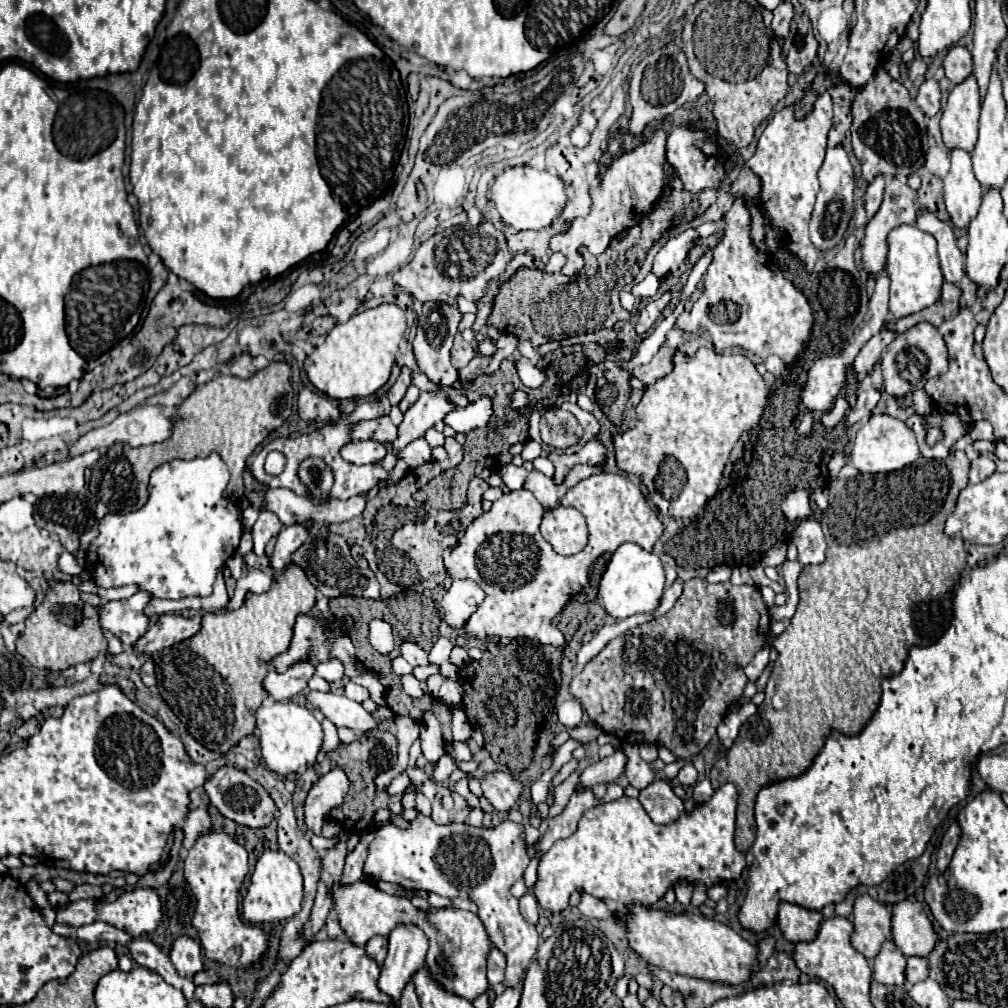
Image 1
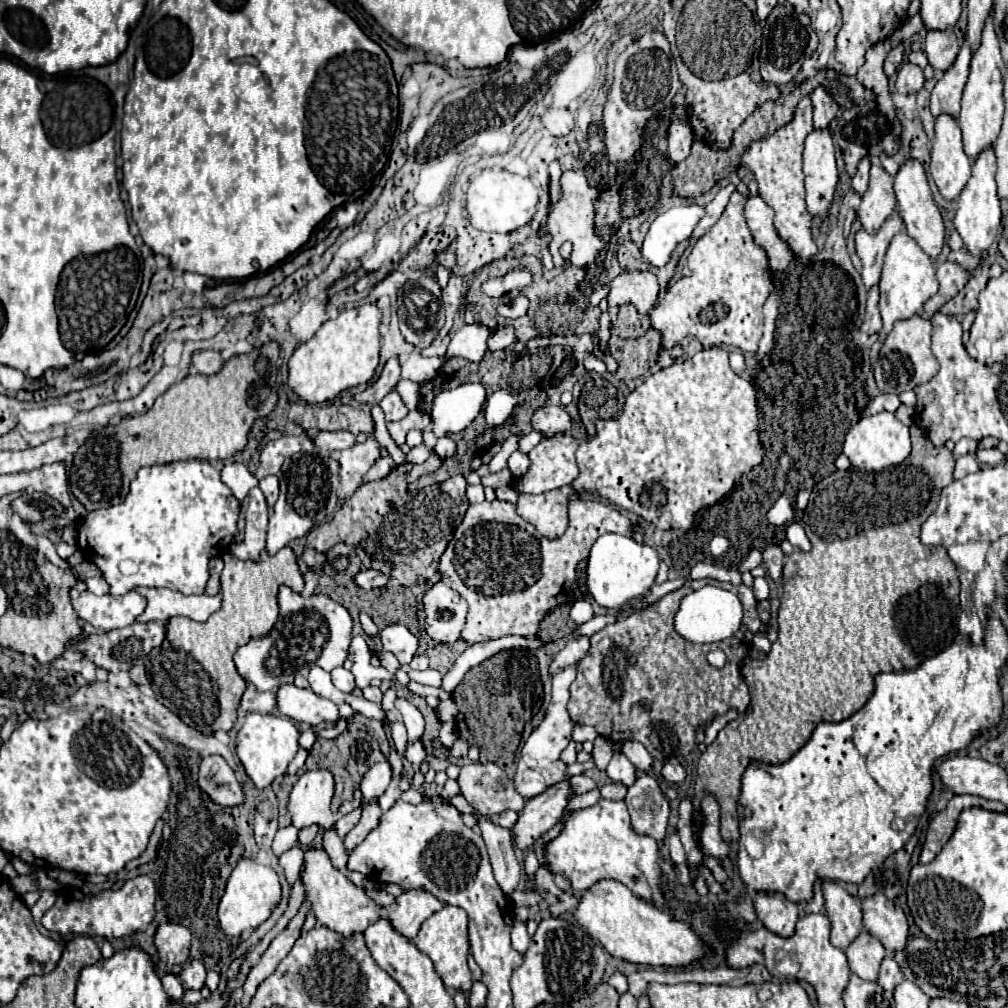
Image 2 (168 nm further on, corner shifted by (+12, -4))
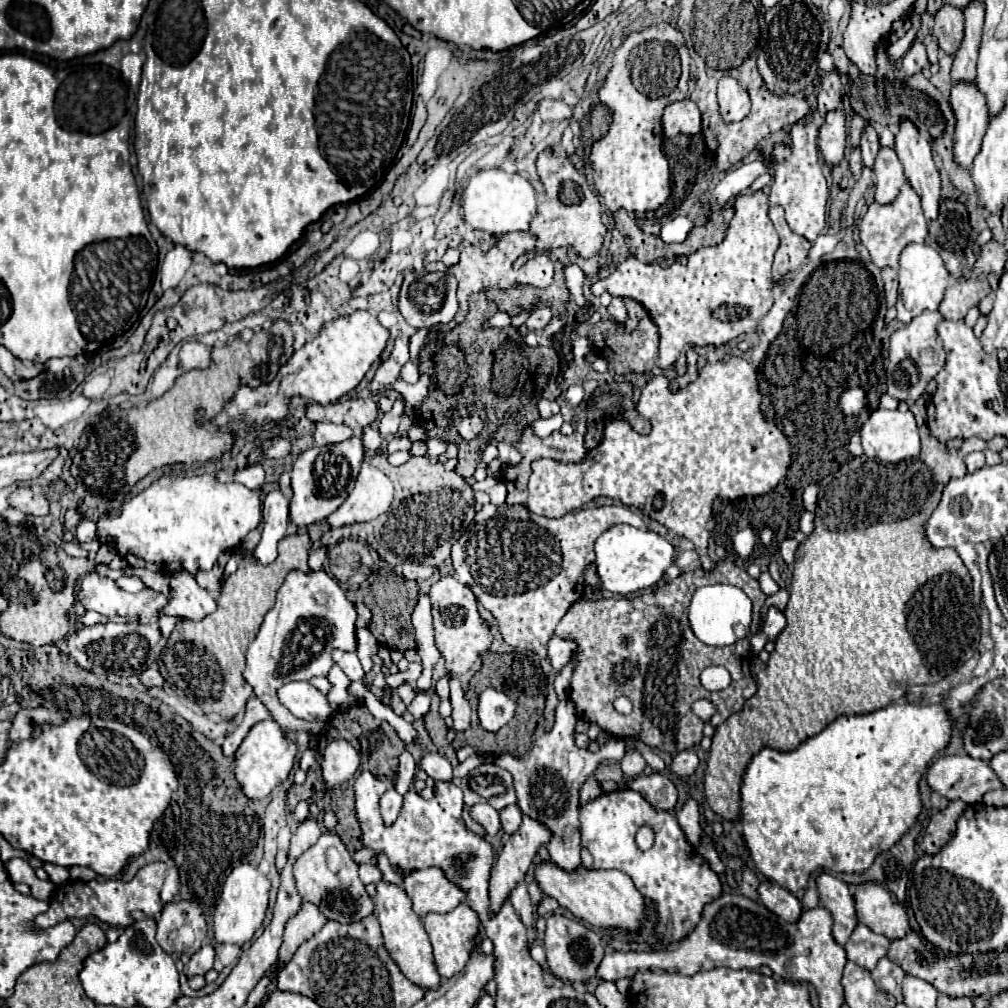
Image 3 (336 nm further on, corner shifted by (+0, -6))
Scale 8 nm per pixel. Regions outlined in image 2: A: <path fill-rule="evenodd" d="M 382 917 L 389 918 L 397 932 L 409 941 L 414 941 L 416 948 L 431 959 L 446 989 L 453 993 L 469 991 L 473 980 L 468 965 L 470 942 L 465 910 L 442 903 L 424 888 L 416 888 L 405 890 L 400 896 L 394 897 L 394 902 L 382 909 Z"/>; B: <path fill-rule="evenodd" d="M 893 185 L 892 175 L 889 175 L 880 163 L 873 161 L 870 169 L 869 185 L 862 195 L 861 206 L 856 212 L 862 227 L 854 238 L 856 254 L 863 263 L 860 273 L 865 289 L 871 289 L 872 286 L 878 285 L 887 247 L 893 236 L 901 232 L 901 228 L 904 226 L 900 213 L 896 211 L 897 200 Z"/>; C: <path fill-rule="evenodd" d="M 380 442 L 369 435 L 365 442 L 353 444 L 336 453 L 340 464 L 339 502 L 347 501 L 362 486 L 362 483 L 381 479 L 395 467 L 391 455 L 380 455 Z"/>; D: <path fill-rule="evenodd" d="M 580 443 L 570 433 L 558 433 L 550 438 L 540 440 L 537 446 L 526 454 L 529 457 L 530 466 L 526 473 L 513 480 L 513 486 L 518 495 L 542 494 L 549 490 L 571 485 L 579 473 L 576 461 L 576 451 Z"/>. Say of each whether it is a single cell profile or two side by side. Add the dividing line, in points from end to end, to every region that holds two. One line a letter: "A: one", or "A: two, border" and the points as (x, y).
A: two, border (444, 904), (441, 909), (435, 911), (420, 926), (414, 940)
B: two, border (895, 210), (874, 232), (862, 228)
C: two, border (380, 455), (365, 474), (364, 482)
D: one

